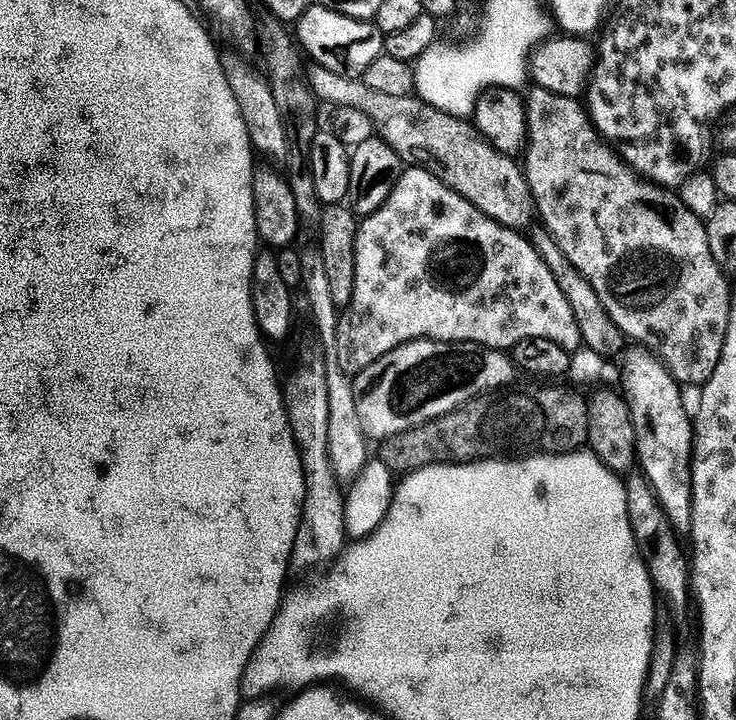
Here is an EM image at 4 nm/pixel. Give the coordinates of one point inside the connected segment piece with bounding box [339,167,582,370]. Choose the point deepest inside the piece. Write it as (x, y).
(429, 266)

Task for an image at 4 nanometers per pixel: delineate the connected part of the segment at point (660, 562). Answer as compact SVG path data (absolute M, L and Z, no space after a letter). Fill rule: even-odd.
M647 482L628 484L628 517L636 546L640 549L644 564L648 567L648 577L653 584L660 585L671 597L671 603L687 609L690 604L690 560L680 549L681 537L674 531L671 522L664 512L663 506L652 485Z

